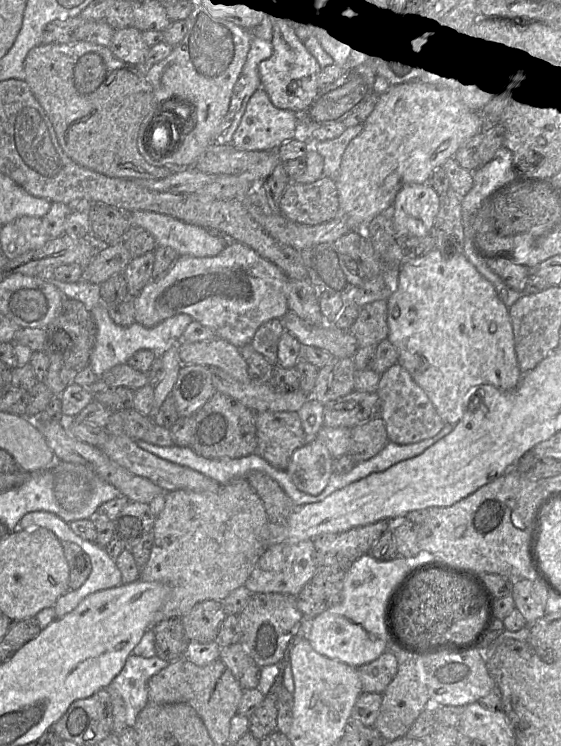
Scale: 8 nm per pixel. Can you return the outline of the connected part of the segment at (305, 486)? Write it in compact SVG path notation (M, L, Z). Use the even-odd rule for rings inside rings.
M309 439L292 454L286 472L295 486L310 495L320 494L334 473L335 459L316 439Z

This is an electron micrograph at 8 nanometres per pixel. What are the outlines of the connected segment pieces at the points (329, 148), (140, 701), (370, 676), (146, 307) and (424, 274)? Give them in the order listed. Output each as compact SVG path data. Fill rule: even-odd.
M364 124L348 127L340 136L331 140L311 142L311 145L323 157L323 176L336 182L340 174L340 166L343 154L353 138L364 129Z
M131 654L121 672L111 682L110 687L117 691L124 701L128 727L135 725L137 715L149 702L148 681L169 664L170 662L157 656L142 658Z
M385 651L374 661L359 667L362 690L382 694L398 672L399 659L395 653Z
M234 242L215 257L197 258L180 256L171 269L159 279L152 279L136 296L131 298L135 322L152 327L177 314L187 314L210 328L216 338L241 348L251 342L258 328L272 320L281 320L288 312L284 285L288 277L273 263L259 256L250 247Z
M434 248L428 254L402 264L399 274L398 289L387 299L387 303L387 323L389 327L387 339L398 350L398 364L404 367L416 384L423 389L445 424L456 425L461 420L465 412L465 396L473 388L489 384L502 391L510 391L519 384L522 378L522 372L517 363L509 308L499 299L494 286L478 272L475 266L469 262L463 253L445 257L440 251Z

